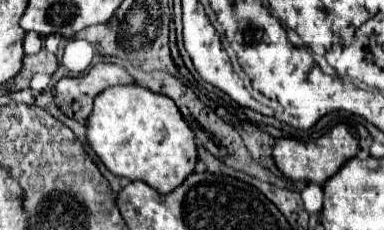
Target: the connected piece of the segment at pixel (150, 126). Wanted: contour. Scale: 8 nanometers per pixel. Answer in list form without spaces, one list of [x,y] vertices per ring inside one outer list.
[[[121,85],[105,89],[99,97],[95,97],[93,113],[87,121],[87,141],[97,153],[97,157],[103,161],[103,165],[117,177],[127,177],[131,181],[143,181],[151,187],[155,187],[159,193],[167,195],[171,189],[179,187],[185,177],[189,177],[195,171],[197,165],[197,147],[195,147],[195,135],[181,117],[179,109],[175,107],[173,99],[167,95],[153,93],[139,85]]]

